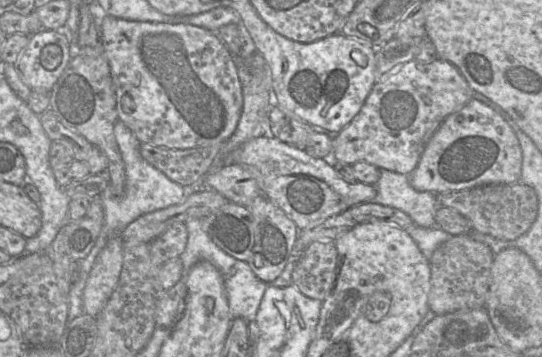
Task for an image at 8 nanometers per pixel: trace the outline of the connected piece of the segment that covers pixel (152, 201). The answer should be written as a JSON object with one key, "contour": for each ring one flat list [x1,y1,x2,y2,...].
{"contour":[[117,120,115,123,114,135,125,165,125,191,122,196,116,196,113,194,109,184,99,196,104,212,103,227,90,253,84,259,77,262,77,274,74,277,68,295,69,311,67,323,85,313,83,290,97,256,109,239,120,235,126,226,144,214,182,203,188,193,186,188,171,181,164,173,153,167,141,156,141,142,122,121]]}

